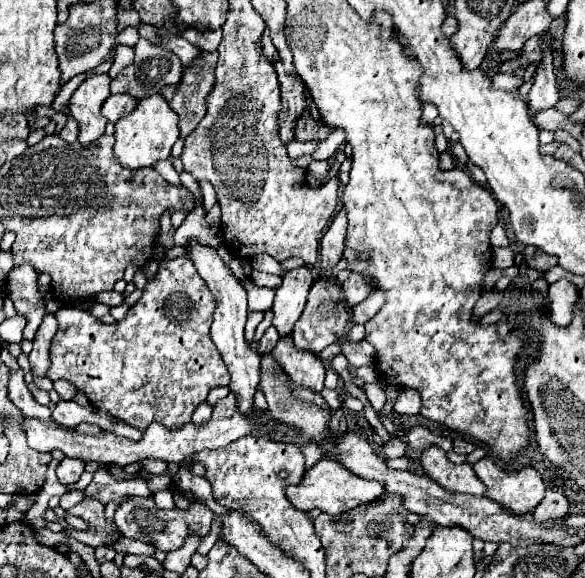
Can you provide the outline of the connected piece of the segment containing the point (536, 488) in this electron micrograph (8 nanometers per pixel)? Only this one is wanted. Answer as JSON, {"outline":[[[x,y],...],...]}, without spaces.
{"outline":[[[482,458],[474,464],[476,476],[486,486],[486,496],[514,514],[534,510],[544,498],[544,482],[532,466],[520,470],[502,470],[494,460]]]}

